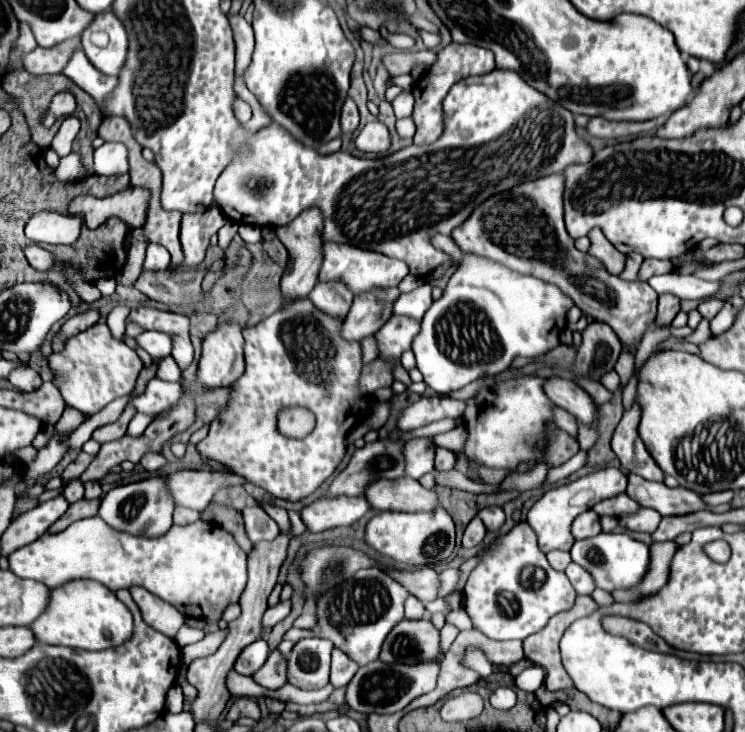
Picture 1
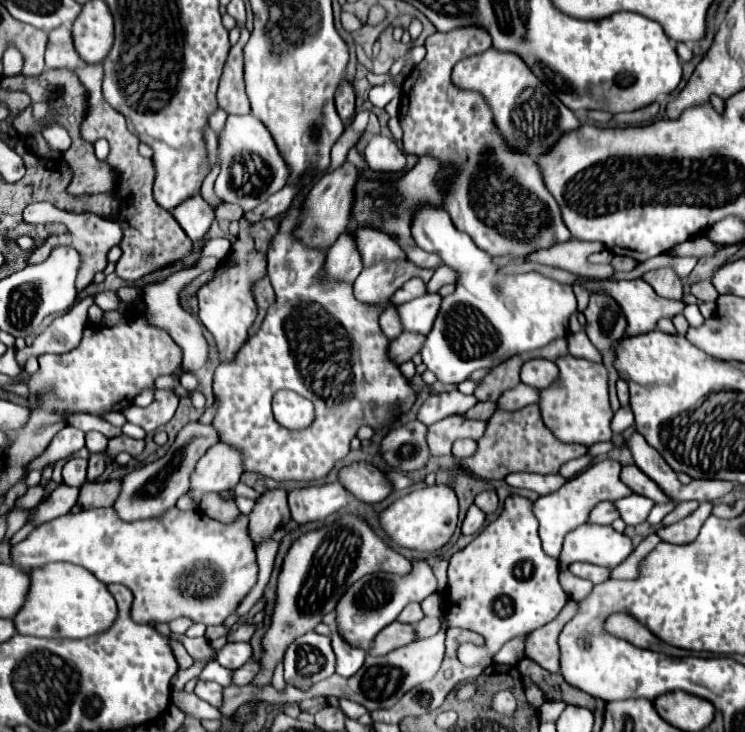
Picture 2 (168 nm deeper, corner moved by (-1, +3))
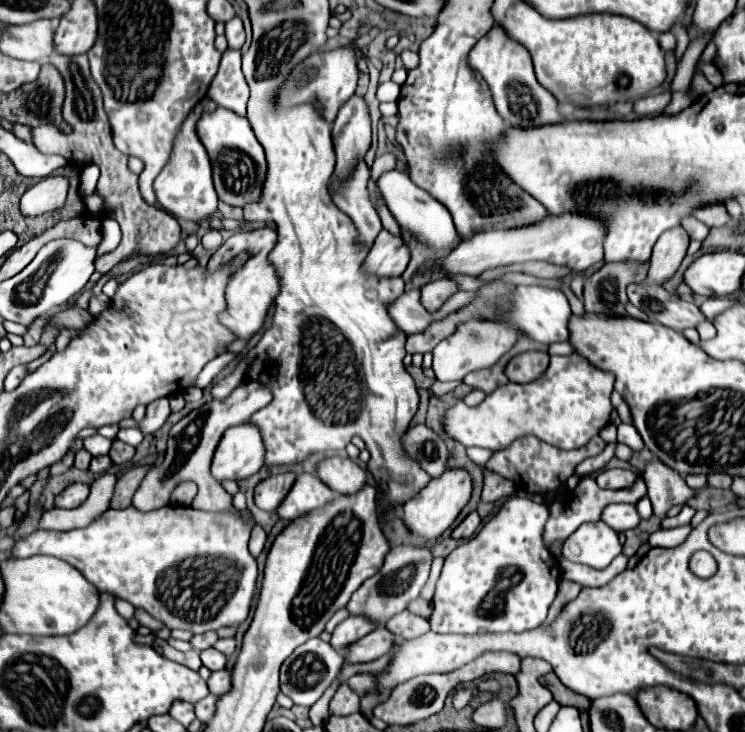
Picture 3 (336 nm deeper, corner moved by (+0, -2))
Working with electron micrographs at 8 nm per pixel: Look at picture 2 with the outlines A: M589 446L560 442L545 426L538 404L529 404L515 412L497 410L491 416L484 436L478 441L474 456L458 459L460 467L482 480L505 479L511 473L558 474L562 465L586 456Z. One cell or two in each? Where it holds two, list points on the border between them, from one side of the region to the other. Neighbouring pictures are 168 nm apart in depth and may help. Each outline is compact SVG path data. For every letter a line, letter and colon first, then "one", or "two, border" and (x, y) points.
A: one

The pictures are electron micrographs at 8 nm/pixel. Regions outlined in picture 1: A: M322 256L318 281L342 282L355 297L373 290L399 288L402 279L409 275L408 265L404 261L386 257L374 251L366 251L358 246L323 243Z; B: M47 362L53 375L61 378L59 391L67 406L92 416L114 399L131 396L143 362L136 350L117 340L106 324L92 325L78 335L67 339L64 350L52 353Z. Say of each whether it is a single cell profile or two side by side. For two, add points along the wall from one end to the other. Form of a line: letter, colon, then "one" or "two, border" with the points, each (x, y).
A: one
B: one

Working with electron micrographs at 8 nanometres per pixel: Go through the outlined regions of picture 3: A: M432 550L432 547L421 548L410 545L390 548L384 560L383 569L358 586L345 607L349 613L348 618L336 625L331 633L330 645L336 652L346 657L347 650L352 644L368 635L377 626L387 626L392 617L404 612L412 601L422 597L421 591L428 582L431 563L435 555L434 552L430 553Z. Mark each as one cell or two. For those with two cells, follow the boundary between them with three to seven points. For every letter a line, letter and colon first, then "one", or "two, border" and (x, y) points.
A: two, border (349, 616), (362, 616), (376, 626)

